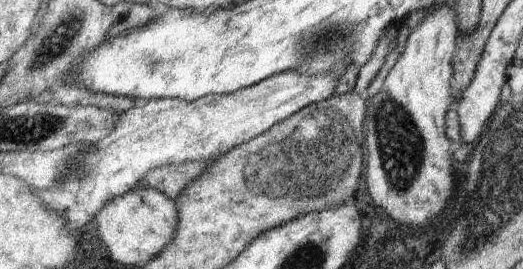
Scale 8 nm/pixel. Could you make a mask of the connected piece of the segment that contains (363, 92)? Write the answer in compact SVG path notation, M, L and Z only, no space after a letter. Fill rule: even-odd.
M394 24L387 25L383 29L383 33L373 47L373 52L369 55L369 60L361 66L359 73L351 73L351 69L344 71L345 81L341 81L341 85L337 85L337 94L353 91L357 93L358 97L367 101L368 98L379 93L387 73L395 65L400 55L396 48L390 53L388 52L390 42L395 41L397 37L397 28L398 25Z

